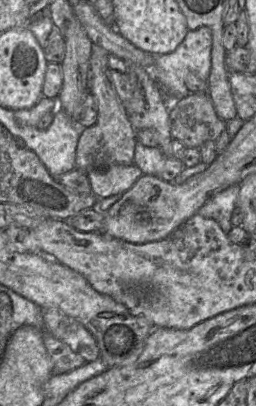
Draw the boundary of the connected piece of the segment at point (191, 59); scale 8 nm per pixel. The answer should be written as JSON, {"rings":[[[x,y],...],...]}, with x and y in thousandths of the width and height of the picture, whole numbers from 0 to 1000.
{"rings":[[[816,67],[734,74],[707,108],[668,131],[602,135],[602,158],[559,165],[633,224],[676,246],[703,246],[746,232],[723,209],[734,180],[758,180],[781,195],[809,200],[824,177],[828,76]]]}

